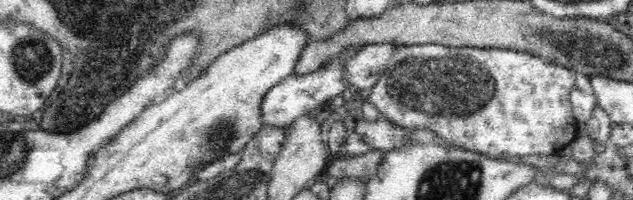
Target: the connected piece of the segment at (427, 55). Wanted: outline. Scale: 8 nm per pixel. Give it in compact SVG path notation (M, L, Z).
M403 45L390 55L369 102L394 126L432 129L442 139L490 158L500 153L553 155L578 137L569 99L578 74L513 49Z

